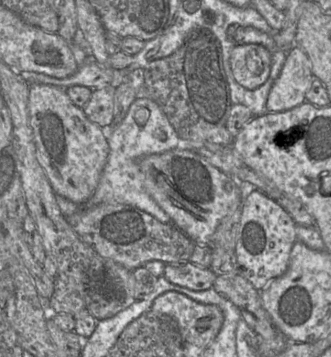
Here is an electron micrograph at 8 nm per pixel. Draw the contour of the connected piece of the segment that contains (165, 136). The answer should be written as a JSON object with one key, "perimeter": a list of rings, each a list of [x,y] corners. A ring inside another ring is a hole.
{"perimeter":[[[136,98],[130,105],[122,123],[116,128],[105,129],[105,131],[108,133],[109,156],[95,192],[84,204],[76,204],[60,195],[56,195],[56,201],[62,214],[69,217],[103,203],[123,204],[142,210],[164,224],[172,224],[171,218],[145,190],[138,165],[138,161],[142,157],[161,154],[182,147],[182,140],[170,124],[160,105],[149,98]],[[140,108],[149,110],[149,118],[144,126],[139,126],[135,120],[135,113]]]}

